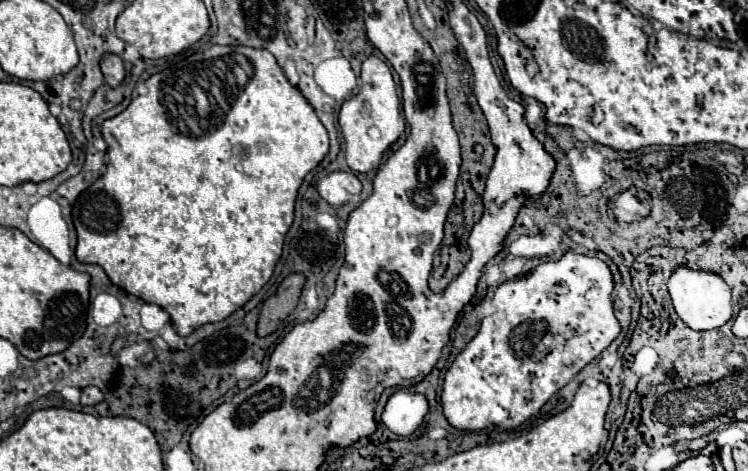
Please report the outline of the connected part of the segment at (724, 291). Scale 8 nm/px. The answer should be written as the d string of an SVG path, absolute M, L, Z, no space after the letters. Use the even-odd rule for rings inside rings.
M676 268L668 280L668 292L674 304L674 310L682 318L682 322L692 330L714 330L726 324L732 318L732 302L730 302L730 286L712 272L700 272L690 268Z

